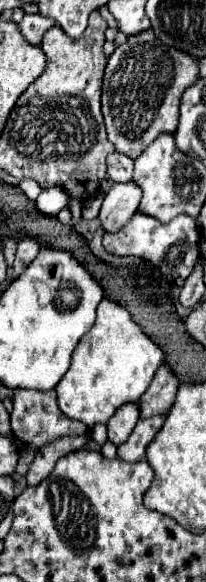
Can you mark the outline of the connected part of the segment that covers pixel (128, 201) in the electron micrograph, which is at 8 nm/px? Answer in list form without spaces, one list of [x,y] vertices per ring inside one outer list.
[[[133,182],[113,184],[101,206],[99,214],[101,226],[109,232],[119,230],[137,212],[139,202],[141,202],[141,188],[137,188],[137,184]]]

